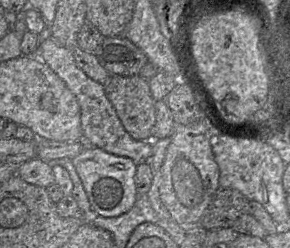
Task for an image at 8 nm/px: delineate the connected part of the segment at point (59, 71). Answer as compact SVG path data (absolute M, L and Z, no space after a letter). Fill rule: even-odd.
M43 35L37 57L65 82L66 86L76 97L80 106L83 140L86 144L117 156L131 158L136 163L149 161L153 154L153 140L135 140L132 138L125 130L116 110L107 98L104 85L88 77L76 65L72 49L60 45L49 35Z

